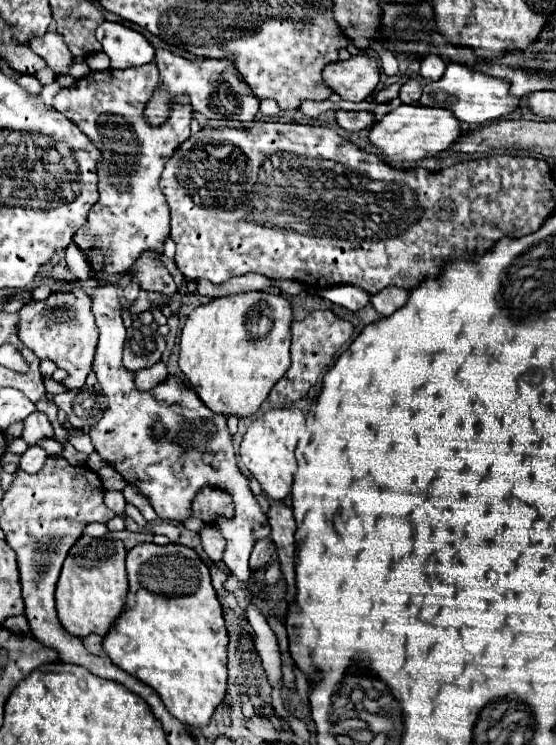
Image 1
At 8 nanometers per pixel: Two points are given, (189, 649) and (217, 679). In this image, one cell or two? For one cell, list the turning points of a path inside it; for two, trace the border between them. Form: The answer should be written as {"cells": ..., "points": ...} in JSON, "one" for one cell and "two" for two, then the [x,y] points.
{"cells":"one","points":[[208,665]]}

